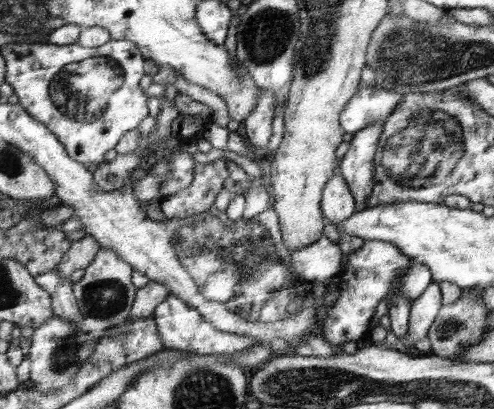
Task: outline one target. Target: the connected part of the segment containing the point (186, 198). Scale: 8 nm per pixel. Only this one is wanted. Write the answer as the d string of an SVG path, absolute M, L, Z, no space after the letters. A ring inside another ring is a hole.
M219 158L215 162L197 163L191 185L161 202L165 217L181 219L208 213L223 182L230 178L227 162L226 158Z

